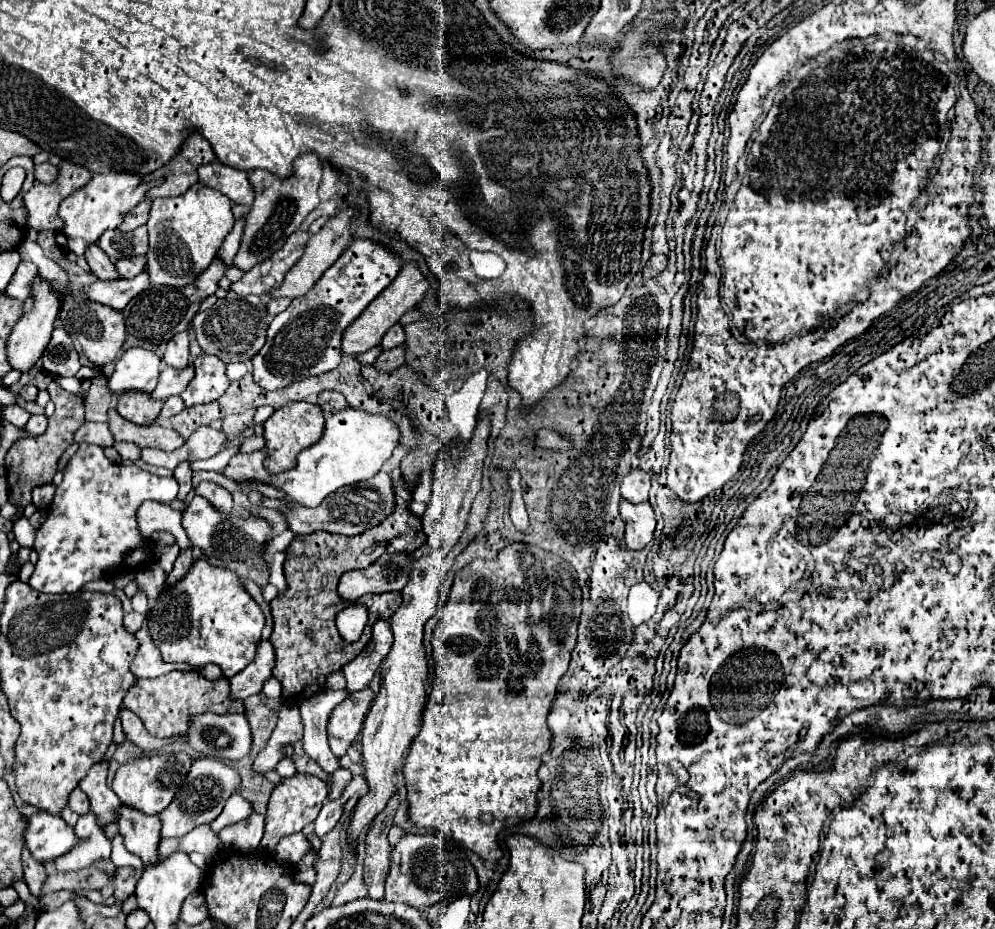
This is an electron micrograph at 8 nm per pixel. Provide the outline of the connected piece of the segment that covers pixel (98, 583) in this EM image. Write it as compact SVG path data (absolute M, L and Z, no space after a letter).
M101 578L97 580L90 581L86 583L83 588L83 591L95 591L101 593L111 593L114 592L115 586L112 580L107 578Z

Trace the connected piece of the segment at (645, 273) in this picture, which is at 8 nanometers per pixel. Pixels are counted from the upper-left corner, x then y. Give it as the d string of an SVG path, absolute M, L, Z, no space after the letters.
M652 255L650 261L646 263L646 267L642 269L642 277L646 277L646 279L658 277L666 269L666 263L668 263L666 255Z

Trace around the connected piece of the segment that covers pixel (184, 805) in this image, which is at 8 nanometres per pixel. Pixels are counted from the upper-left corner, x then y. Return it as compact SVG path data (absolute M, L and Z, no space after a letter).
M214 757L196 759L186 781L174 795L172 803L160 813L160 821L162 821L160 837L182 837L198 825L212 823L220 815L226 799L238 789L238 785L240 785L240 775L226 763L222 763Z

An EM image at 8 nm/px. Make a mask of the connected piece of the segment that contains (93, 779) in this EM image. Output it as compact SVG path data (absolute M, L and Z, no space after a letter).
M102 759L80 781L80 789L90 797L90 809L96 811L96 815L100 815L100 825L102 827L106 823L114 823L116 821L112 811L116 807L120 807L120 799L116 797L116 793L106 783L108 767L110 767L110 763L106 759Z

